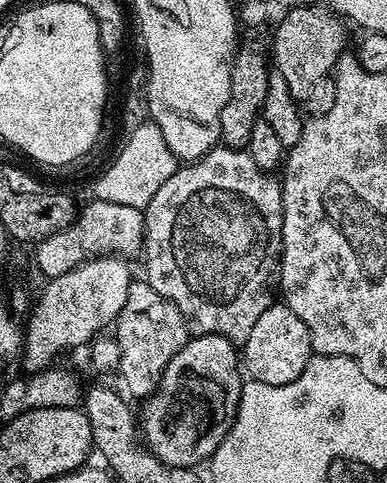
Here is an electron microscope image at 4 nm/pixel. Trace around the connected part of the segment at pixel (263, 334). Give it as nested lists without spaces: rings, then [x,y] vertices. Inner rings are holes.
[[[273,304],[261,312],[253,332],[241,344],[241,366],[254,381],[261,384],[289,384],[305,372],[305,364],[313,356],[309,328],[286,304]]]

